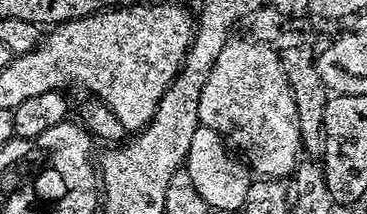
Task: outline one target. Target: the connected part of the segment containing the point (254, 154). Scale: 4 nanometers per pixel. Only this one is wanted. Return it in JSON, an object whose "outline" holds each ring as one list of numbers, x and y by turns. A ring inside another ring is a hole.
{"outline":[[253,40,234,41,227,41,220,56,216,56,208,80,200,92,199,123,221,134,223,139,241,155,245,165,255,175,285,179,298,164,303,147,296,120,296,104,292,100,292,92,288,88,286,77,282,75,282,65,278,60,277,49,273,45]]}

